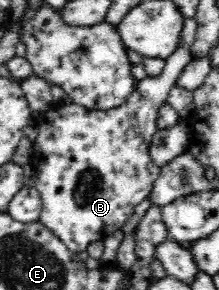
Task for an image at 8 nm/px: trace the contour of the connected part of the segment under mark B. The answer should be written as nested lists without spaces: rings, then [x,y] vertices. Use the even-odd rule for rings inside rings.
[[[184,17],[184,23],[182,26],[182,35],[179,41],[179,46],[177,46],[177,50],[169,56],[169,58],[165,58],[165,67],[163,72],[156,77],[145,77],[141,80],[137,81],[136,89],[129,95],[127,101],[111,110],[89,110],[84,106],[70,103],[69,105],[53,105],[48,111],[43,113],[38,113],[33,118],[33,122],[37,127],[38,134],[35,138],[35,141],[32,142],[33,150],[32,150],[32,158],[31,163],[35,165],[36,168],[36,177],[37,180],[35,182],[35,189],[39,192],[42,200],[42,210],[40,214],[39,220],[45,224],[47,229],[51,229],[55,235],[57,235],[66,245],[69,247],[69,250],[74,253],[83,252],[87,250],[87,246],[91,244],[91,242],[96,242],[99,240],[103,240],[103,238],[107,238],[109,236],[110,231],[115,232],[115,230],[119,230],[123,224],[125,224],[125,220],[133,214],[133,208],[137,206],[139,203],[145,201],[150,197],[154,182],[159,178],[160,168],[155,165],[155,161],[153,161],[153,157],[149,154],[150,142],[152,140],[153,134],[155,134],[158,130],[156,127],[156,118],[158,117],[158,112],[161,106],[166,103],[169,91],[175,86],[177,77],[181,74],[181,71],[191,62],[191,55],[189,55],[189,48],[191,48],[191,44],[196,39],[196,20],[195,17],[187,18]]]

